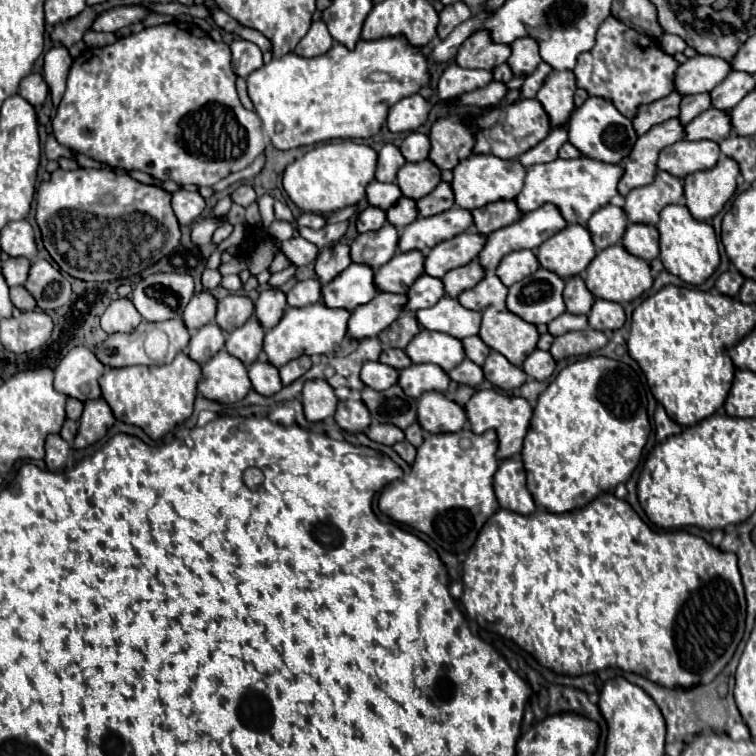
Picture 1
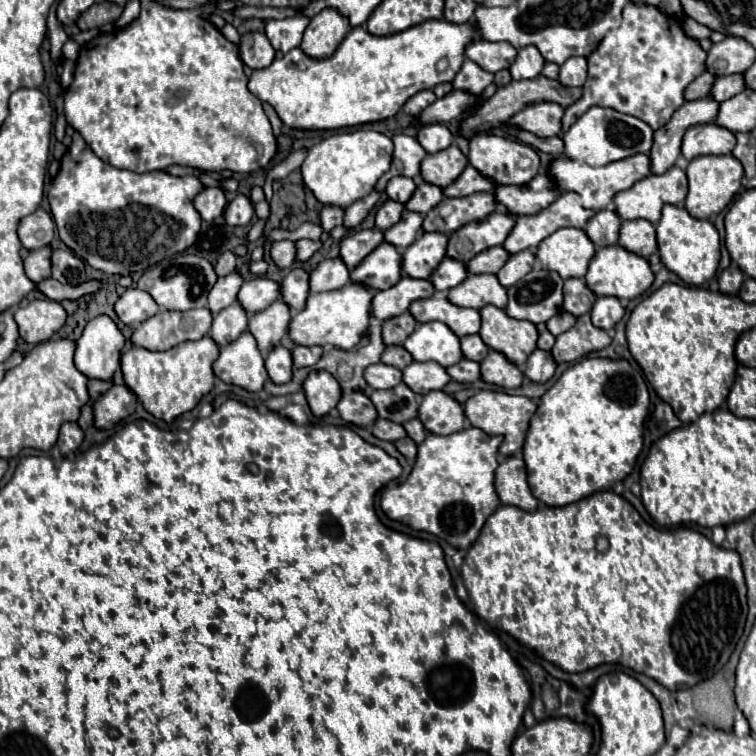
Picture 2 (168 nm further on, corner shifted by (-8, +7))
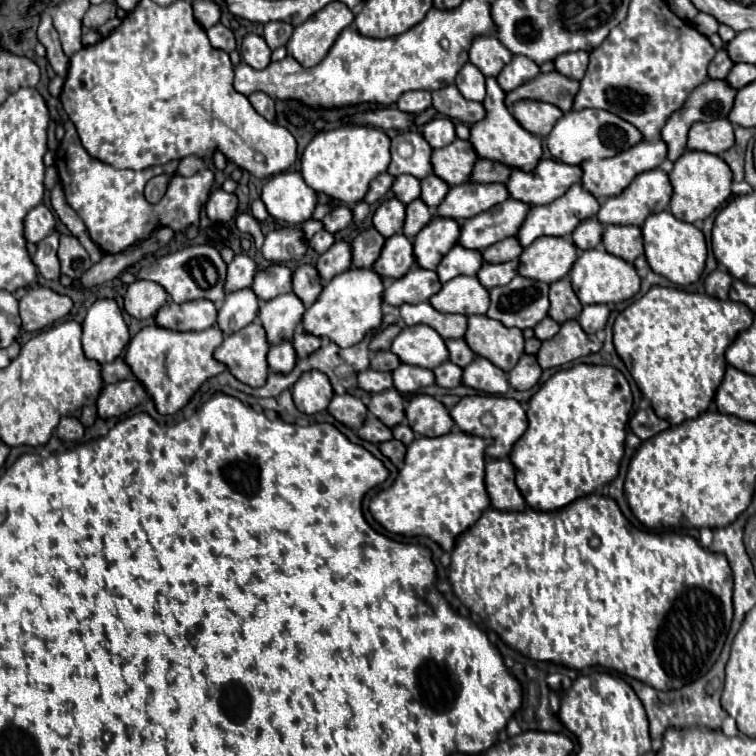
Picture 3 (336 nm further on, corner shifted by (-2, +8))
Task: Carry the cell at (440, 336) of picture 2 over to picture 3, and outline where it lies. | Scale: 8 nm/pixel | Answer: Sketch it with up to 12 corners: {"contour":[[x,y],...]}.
{"contour":[[427,324],[405,326],[391,350],[429,370],[449,358]]}

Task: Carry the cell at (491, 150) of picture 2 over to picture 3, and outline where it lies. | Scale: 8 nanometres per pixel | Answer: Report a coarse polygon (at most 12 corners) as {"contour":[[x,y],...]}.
{"contour":[[495,78],[471,126],[479,158],[535,170],[541,140],[519,126]]}

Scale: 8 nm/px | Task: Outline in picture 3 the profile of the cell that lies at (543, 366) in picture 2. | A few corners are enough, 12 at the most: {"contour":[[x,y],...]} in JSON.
{"contour":[[523,354],[509,372],[515,390],[529,390],[541,378],[535,356]]}

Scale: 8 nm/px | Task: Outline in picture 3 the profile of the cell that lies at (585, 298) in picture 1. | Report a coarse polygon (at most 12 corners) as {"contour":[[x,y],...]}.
{"contour":[[569,278],[551,284],[549,316],[563,324],[581,306]]}

